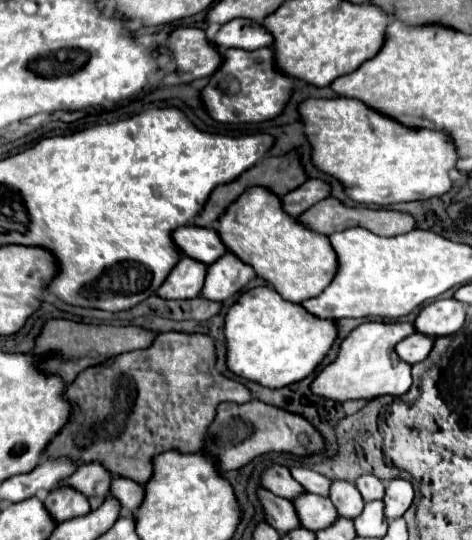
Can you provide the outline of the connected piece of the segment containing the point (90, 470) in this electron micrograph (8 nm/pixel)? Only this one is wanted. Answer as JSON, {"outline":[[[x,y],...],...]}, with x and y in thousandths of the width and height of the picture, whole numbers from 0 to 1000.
{"outline":[[[195,854],[174,857],[169,869],[161,869],[161,876],[144,891],[131,891],[127,898],[153,898],[157,906],[169,906],[186,920],[225,920],[242,887],[246,880],[229,872],[212,854]]]}

